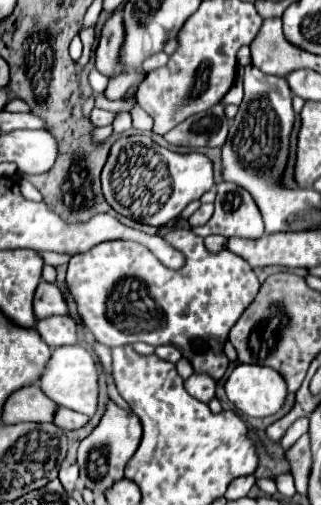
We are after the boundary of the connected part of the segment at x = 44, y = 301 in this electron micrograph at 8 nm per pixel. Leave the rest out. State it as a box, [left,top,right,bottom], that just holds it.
[33,281,69,319]

